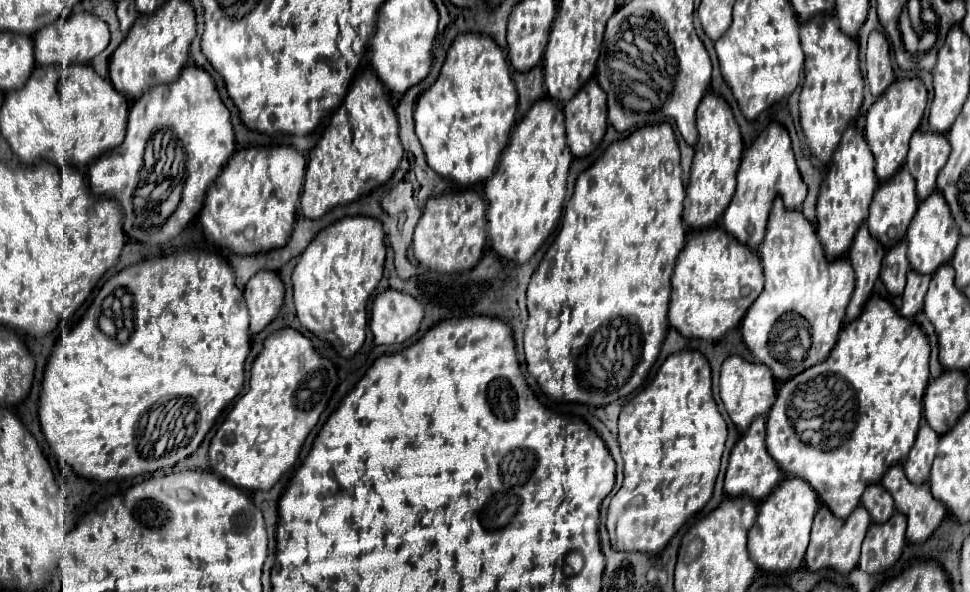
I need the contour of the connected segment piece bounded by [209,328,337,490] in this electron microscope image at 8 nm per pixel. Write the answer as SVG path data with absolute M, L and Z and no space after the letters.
M293 328L271 334L251 366L247 394L235 402L211 440L211 470L237 488L271 490L295 464L305 438L319 422L335 386L335 366L315 352L309 338Z

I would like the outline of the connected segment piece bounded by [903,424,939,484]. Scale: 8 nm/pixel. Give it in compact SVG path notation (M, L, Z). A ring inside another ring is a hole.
M923 424L919 428L917 442L915 442L907 462L903 464L905 476L913 484L925 484L929 480L931 464L933 464L935 454L937 454L937 444L939 444L939 436L935 432L931 432L931 428L927 424Z

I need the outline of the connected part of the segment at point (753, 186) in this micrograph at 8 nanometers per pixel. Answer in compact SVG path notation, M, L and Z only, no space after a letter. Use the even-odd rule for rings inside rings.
M773 122L767 126L765 136L761 136L761 144L753 144L743 154L743 162L737 172L737 190L727 212L723 214L723 228L727 234L735 236L735 240L741 240L741 244L749 246L751 250L757 250L765 236L767 218L777 196L781 196L785 208L799 210L801 202L807 196L807 186L797 170L787 130L781 124Z

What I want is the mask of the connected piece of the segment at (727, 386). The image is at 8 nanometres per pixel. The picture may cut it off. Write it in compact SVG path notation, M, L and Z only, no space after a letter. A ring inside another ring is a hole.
M729 356L723 366L721 366L721 400L723 406L729 414L729 418L733 420L733 424L737 426L737 430L745 432L749 428L749 424L753 422L753 418L757 416L765 416L771 410L771 404L775 402L775 394L777 394L777 384L775 378L771 374L771 370L761 364L761 362L745 362L741 356Z

